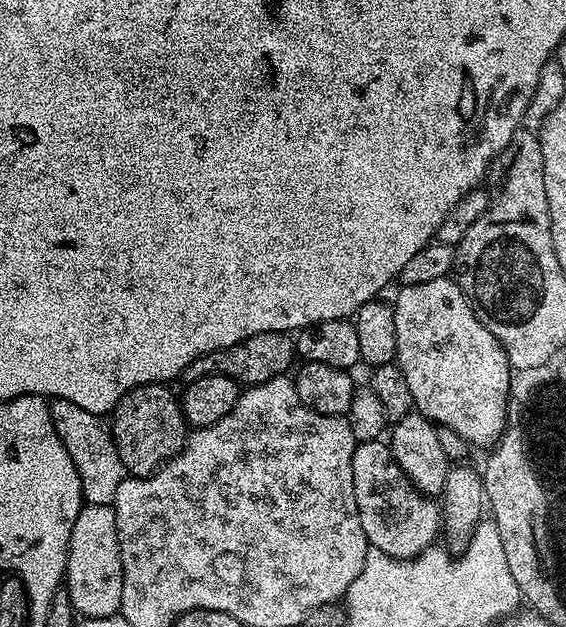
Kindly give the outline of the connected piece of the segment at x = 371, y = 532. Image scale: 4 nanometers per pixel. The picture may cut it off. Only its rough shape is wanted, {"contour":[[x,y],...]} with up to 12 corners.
{"contour":[[382,438],[356,442],[353,493],[368,544],[420,555],[441,507]]}

